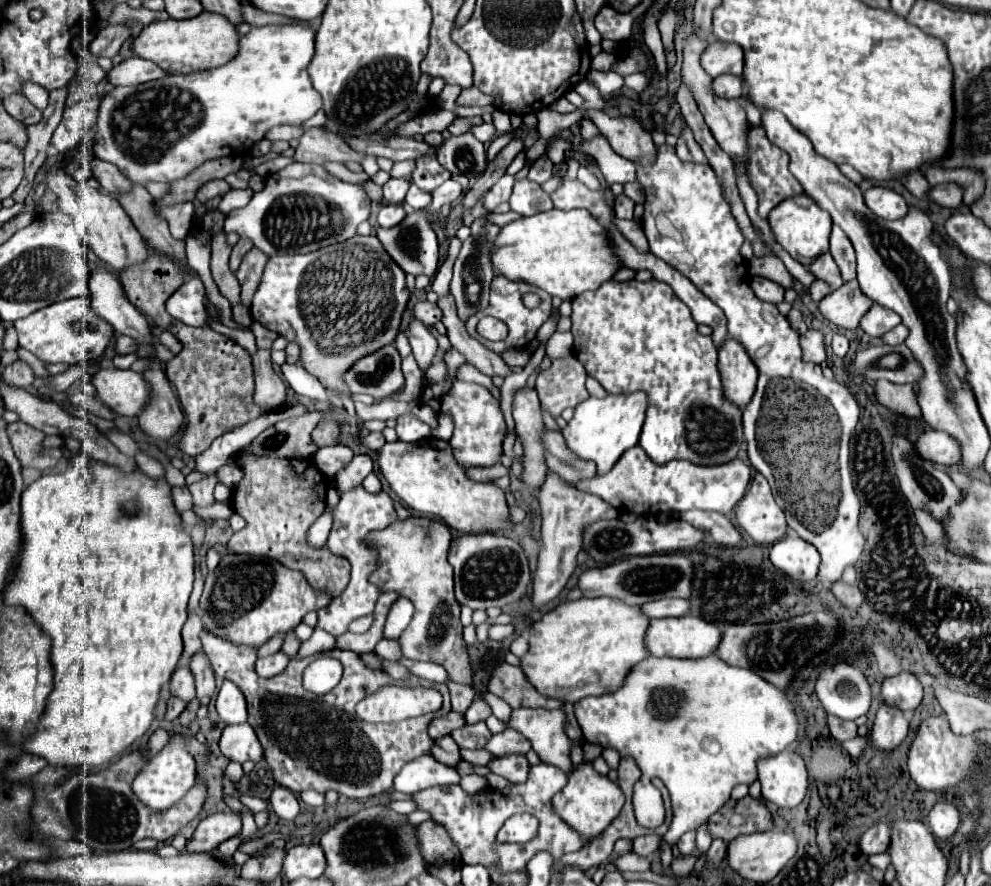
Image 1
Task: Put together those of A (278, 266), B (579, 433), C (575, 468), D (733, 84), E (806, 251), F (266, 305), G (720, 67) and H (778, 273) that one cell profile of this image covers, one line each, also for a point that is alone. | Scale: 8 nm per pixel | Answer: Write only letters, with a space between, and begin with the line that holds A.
A F
B
C
D
E
G
H

